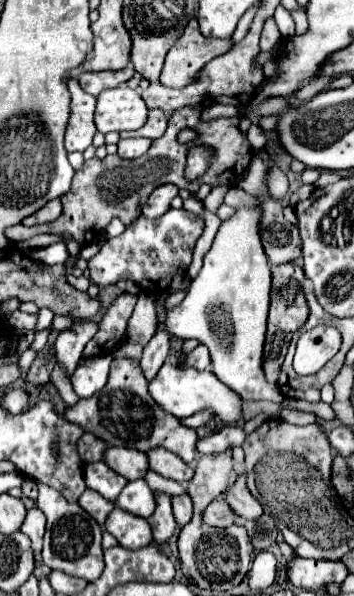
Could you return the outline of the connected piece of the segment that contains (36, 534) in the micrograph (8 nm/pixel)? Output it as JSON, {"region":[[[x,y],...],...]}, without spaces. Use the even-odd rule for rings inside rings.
{"region":[[[30,509],[26,515],[26,521],[22,525],[22,533],[30,537],[32,541],[32,551],[38,557],[42,551],[42,537],[44,537],[44,525],[46,525],[46,517],[42,515],[40,509]]]}

